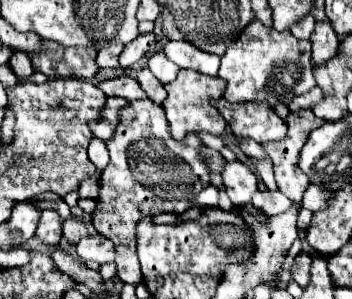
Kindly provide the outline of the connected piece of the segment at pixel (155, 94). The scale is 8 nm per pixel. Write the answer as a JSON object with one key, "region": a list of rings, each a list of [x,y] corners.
{"region":[[[143,68],[143,70],[139,70],[139,72],[137,72],[137,82],[143,86],[143,90],[147,92],[149,100],[153,100],[155,104],[161,104],[161,102],[163,102],[163,98],[167,96],[167,92],[165,92],[163,84],[161,84],[153,74],[151,74],[151,70],[149,70],[149,68]]]}

